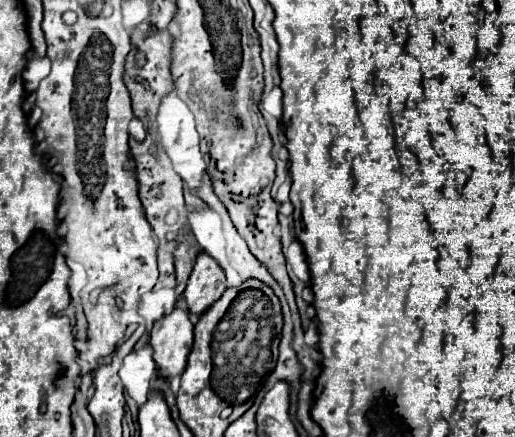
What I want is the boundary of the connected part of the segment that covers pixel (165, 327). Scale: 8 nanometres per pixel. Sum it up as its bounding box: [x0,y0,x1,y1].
[150,308,192,382]

